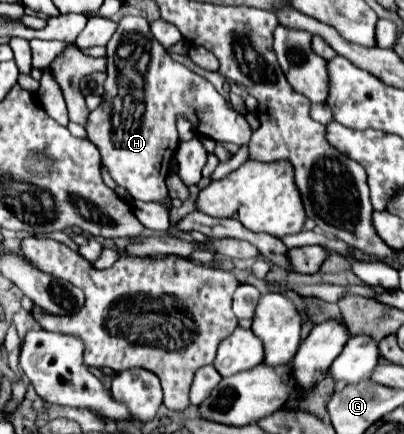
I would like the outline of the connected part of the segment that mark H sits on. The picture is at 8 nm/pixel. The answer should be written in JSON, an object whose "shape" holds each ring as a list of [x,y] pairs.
{"shape":[[[124,16],[108,44],[108,78],[102,102],[88,118],[88,138],[100,150],[104,166],[108,166],[118,186],[126,188],[134,200],[160,202],[170,210],[166,188],[170,156],[178,148],[176,116],[186,116],[198,134],[216,142],[232,142],[244,146],[250,142],[252,128],[244,116],[228,108],[216,88],[174,62],[160,42],[152,36],[142,16]]]}

